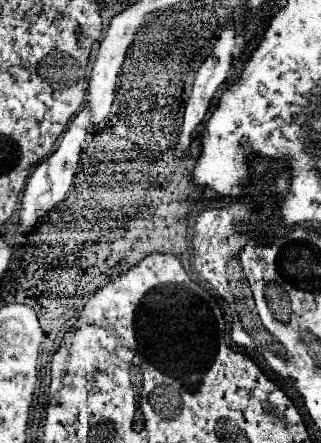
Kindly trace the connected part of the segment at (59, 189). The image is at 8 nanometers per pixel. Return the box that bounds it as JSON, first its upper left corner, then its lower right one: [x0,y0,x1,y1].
[19,105,89,233]

